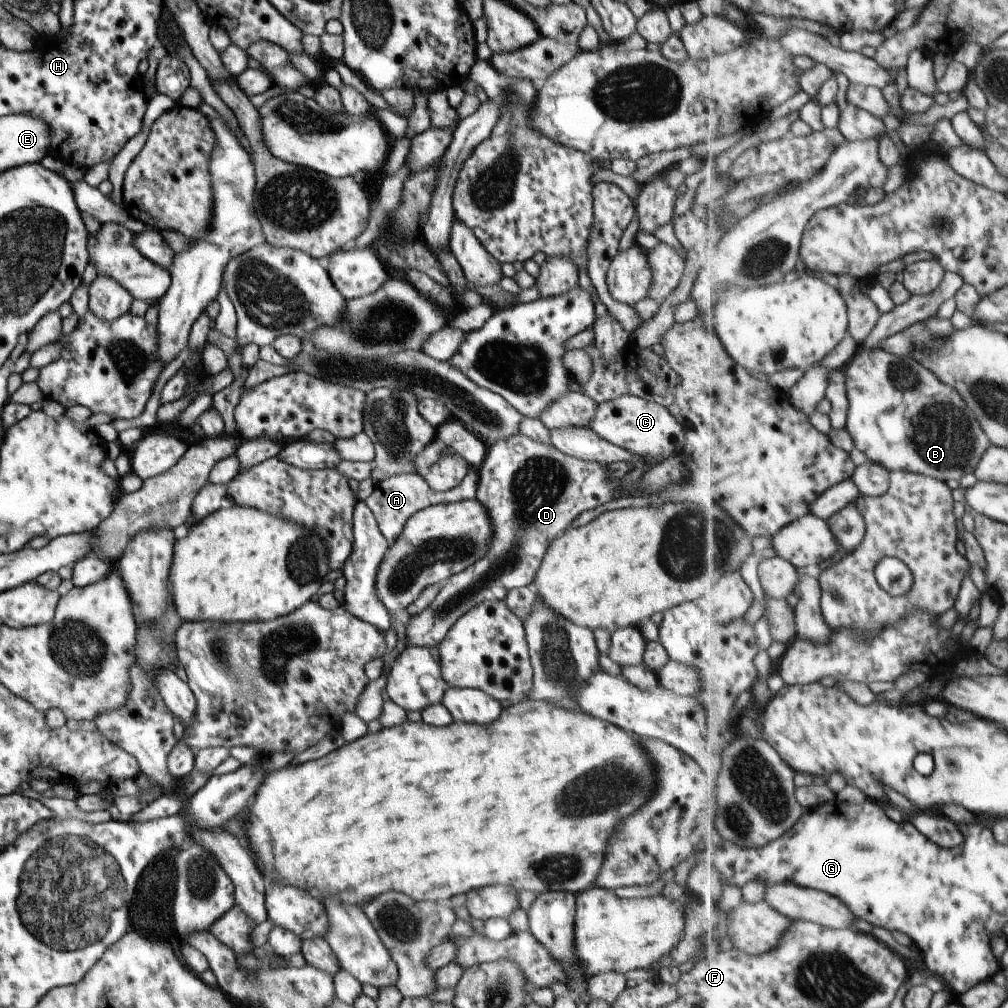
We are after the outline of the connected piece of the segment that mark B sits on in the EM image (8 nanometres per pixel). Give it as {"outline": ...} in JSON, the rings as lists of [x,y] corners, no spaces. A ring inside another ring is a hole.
{"outline":[[[861,348],[858,356],[852,360],[852,364],[847,366],[846,374],[848,376],[848,396],[850,396],[850,418],[848,419],[847,430],[855,441],[855,446],[866,452],[872,461],[883,464],[888,470],[893,471],[908,471],[918,474],[924,474],[924,476],[931,476],[938,478],[938,480],[960,480],[964,478],[964,474],[975,474],[980,466],[980,462],[984,460],[986,452],[994,446],[992,438],[989,438],[986,428],[982,426],[982,422],[978,420],[978,416],[974,412],[968,412],[968,418],[966,418],[966,398],[952,386],[952,384],[946,384],[942,382],[942,378],[938,378],[936,372],[932,372],[930,368],[926,368],[920,360],[916,360],[913,356],[900,356],[894,353],[886,352],[885,350],[874,350],[874,352],[868,352],[868,350]]]}

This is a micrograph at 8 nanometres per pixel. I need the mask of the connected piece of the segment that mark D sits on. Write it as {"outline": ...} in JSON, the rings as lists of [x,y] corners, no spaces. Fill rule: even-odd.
{"outline":[[[516,434],[508,440],[500,440],[489,447],[478,471],[476,499],[488,510],[488,516],[492,520],[492,532],[494,532],[490,540],[490,548],[474,564],[443,582],[438,596],[420,614],[410,615],[404,619],[406,647],[438,646],[458,618],[462,618],[481,602],[505,601],[510,590],[529,587],[554,538],[562,536],[582,512],[604,506],[616,496],[626,498],[636,494],[638,490],[644,492],[640,482],[628,488],[622,488],[622,481],[612,480],[610,472],[603,464],[572,458],[560,452],[554,445],[536,442],[522,434]]]}

